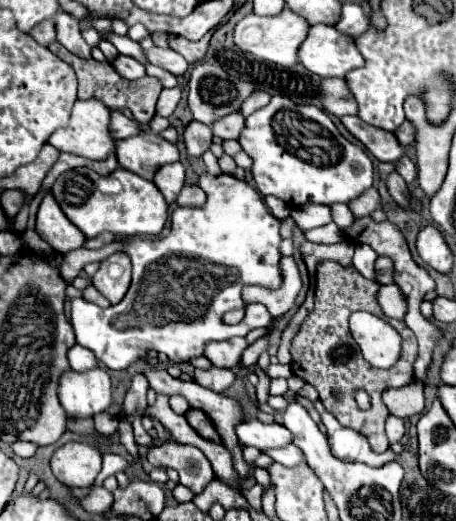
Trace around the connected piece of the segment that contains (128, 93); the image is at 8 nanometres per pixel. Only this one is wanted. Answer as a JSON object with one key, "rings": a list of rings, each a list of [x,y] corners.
{"rings":[[[54,43],[48,49],[54,55],[58,55],[62,61],[66,61],[76,71],[76,77],[78,77],[78,99],[92,99],[94,97],[94,99],[100,99],[108,109],[124,109],[124,107],[128,107],[132,111],[132,115],[134,115],[136,121],[150,123],[150,119],[154,117],[156,101],[158,101],[162,91],[162,83],[156,77],[148,77],[146,75],[142,79],[128,81],[128,79],[122,79],[108,61],[100,63],[96,59],[76,57],[68,49],[64,49],[60,43]]]}

